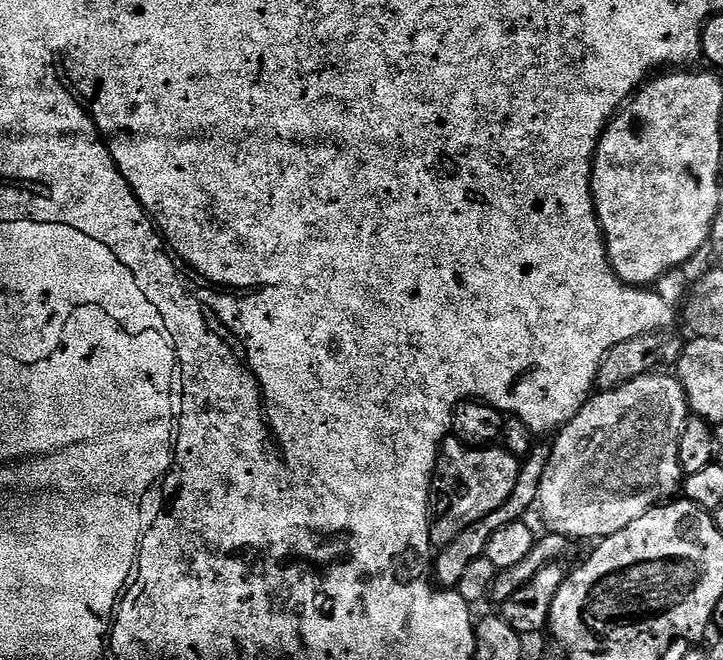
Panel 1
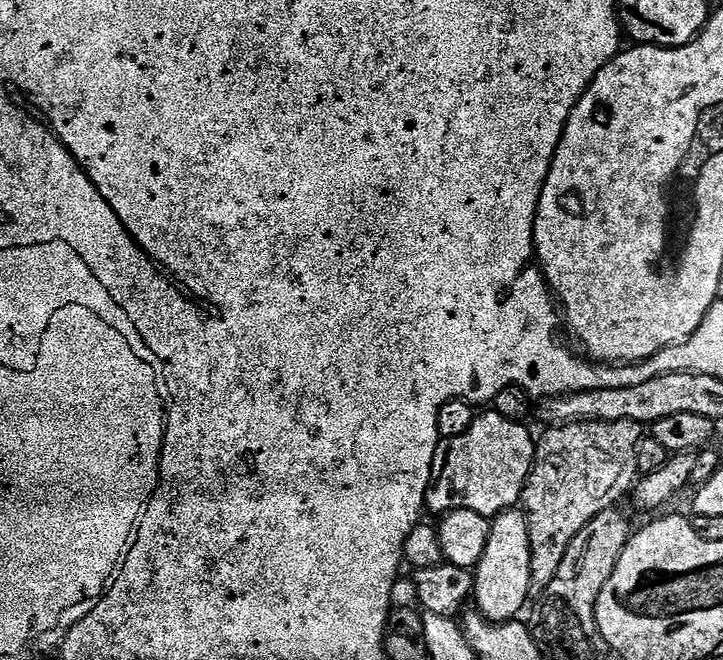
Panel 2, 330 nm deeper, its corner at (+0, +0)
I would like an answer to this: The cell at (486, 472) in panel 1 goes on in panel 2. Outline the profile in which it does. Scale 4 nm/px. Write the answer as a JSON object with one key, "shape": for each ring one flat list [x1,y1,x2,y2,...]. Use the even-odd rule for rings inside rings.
{"shape":[[495,410,481,411,470,430,466,430,466,434,458,434,458,438,449,440,441,439,436,448,432,477,424,499,427,511,443,514,466,508,491,518,500,512,515,509,521,503,524,487,528,484,528,476,532,472,532,464,536,460,537,441,534,436,532,440,526,425,527,423,506,418]]}

